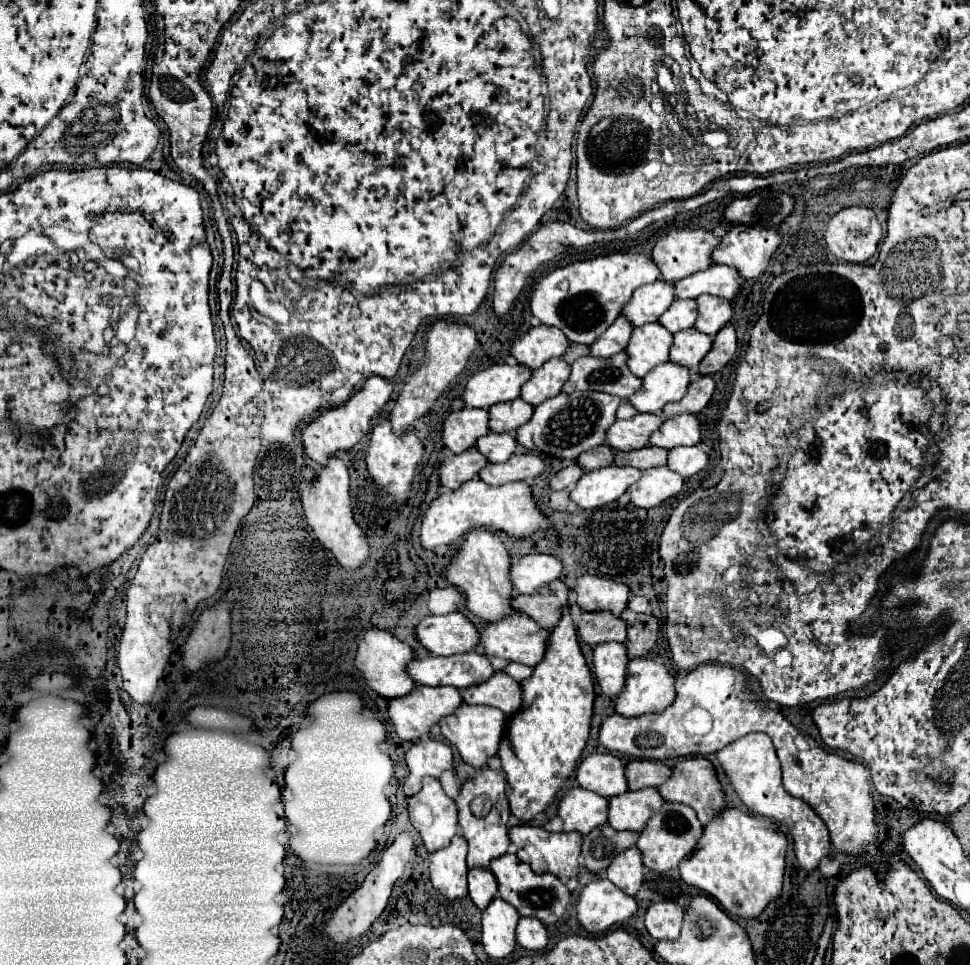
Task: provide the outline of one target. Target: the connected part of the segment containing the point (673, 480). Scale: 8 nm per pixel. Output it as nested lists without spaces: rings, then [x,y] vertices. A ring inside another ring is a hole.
[[[653,467],[643,471],[643,477],[629,489],[631,503],[637,507],[657,507],[665,499],[677,495],[683,487],[683,477],[669,467]]]

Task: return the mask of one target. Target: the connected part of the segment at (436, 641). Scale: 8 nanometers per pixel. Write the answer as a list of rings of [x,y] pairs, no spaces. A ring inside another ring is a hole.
[[[463,613],[433,615],[417,625],[417,639],[433,655],[455,655],[477,649],[479,629]]]

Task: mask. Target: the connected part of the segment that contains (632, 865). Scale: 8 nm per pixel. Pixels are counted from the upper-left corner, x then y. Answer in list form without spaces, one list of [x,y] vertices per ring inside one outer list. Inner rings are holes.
[[[631,847],[631,849],[619,853],[619,857],[615,857],[615,861],[609,865],[607,877],[621,891],[635,895],[643,883],[643,855],[641,855],[641,851],[637,847]]]

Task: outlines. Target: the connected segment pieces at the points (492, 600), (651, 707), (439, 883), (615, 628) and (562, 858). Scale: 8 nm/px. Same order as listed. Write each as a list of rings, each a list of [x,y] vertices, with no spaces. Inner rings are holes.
[[[473,529],[473,533],[465,537],[451,565],[445,569],[445,577],[451,585],[463,591],[465,605],[469,607],[469,611],[493,623],[493,621],[501,621],[501,617],[505,615],[517,613],[517,609],[511,605],[511,601],[515,599],[515,589],[509,577],[509,569],[511,569],[511,559],[499,535],[489,529]]]
[[[637,659],[627,667],[625,689],[617,697],[615,711],[625,717],[659,713],[675,701],[675,695],[675,677],[665,665],[651,659]]]
[[[457,835],[451,845],[439,853],[431,855],[429,873],[433,887],[449,897],[459,899],[467,897],[467,841]]]
[[[609,611],[581,613],[577,631],[581,639],[589,645],[599,645],[605,641],[623,643],[627,639],[627,623]]]
[[[515,825],[509,829],[509,839],[513,845],[517,845],[517,857],[523,863],[529,863],[537,875],[553,873],[561,881],[569,881],[579,871],[579,855],[581,855],[583,837],[577,831],[551,833],[551,831],[545,831],[543,827],[535,827],[535,825]]]

